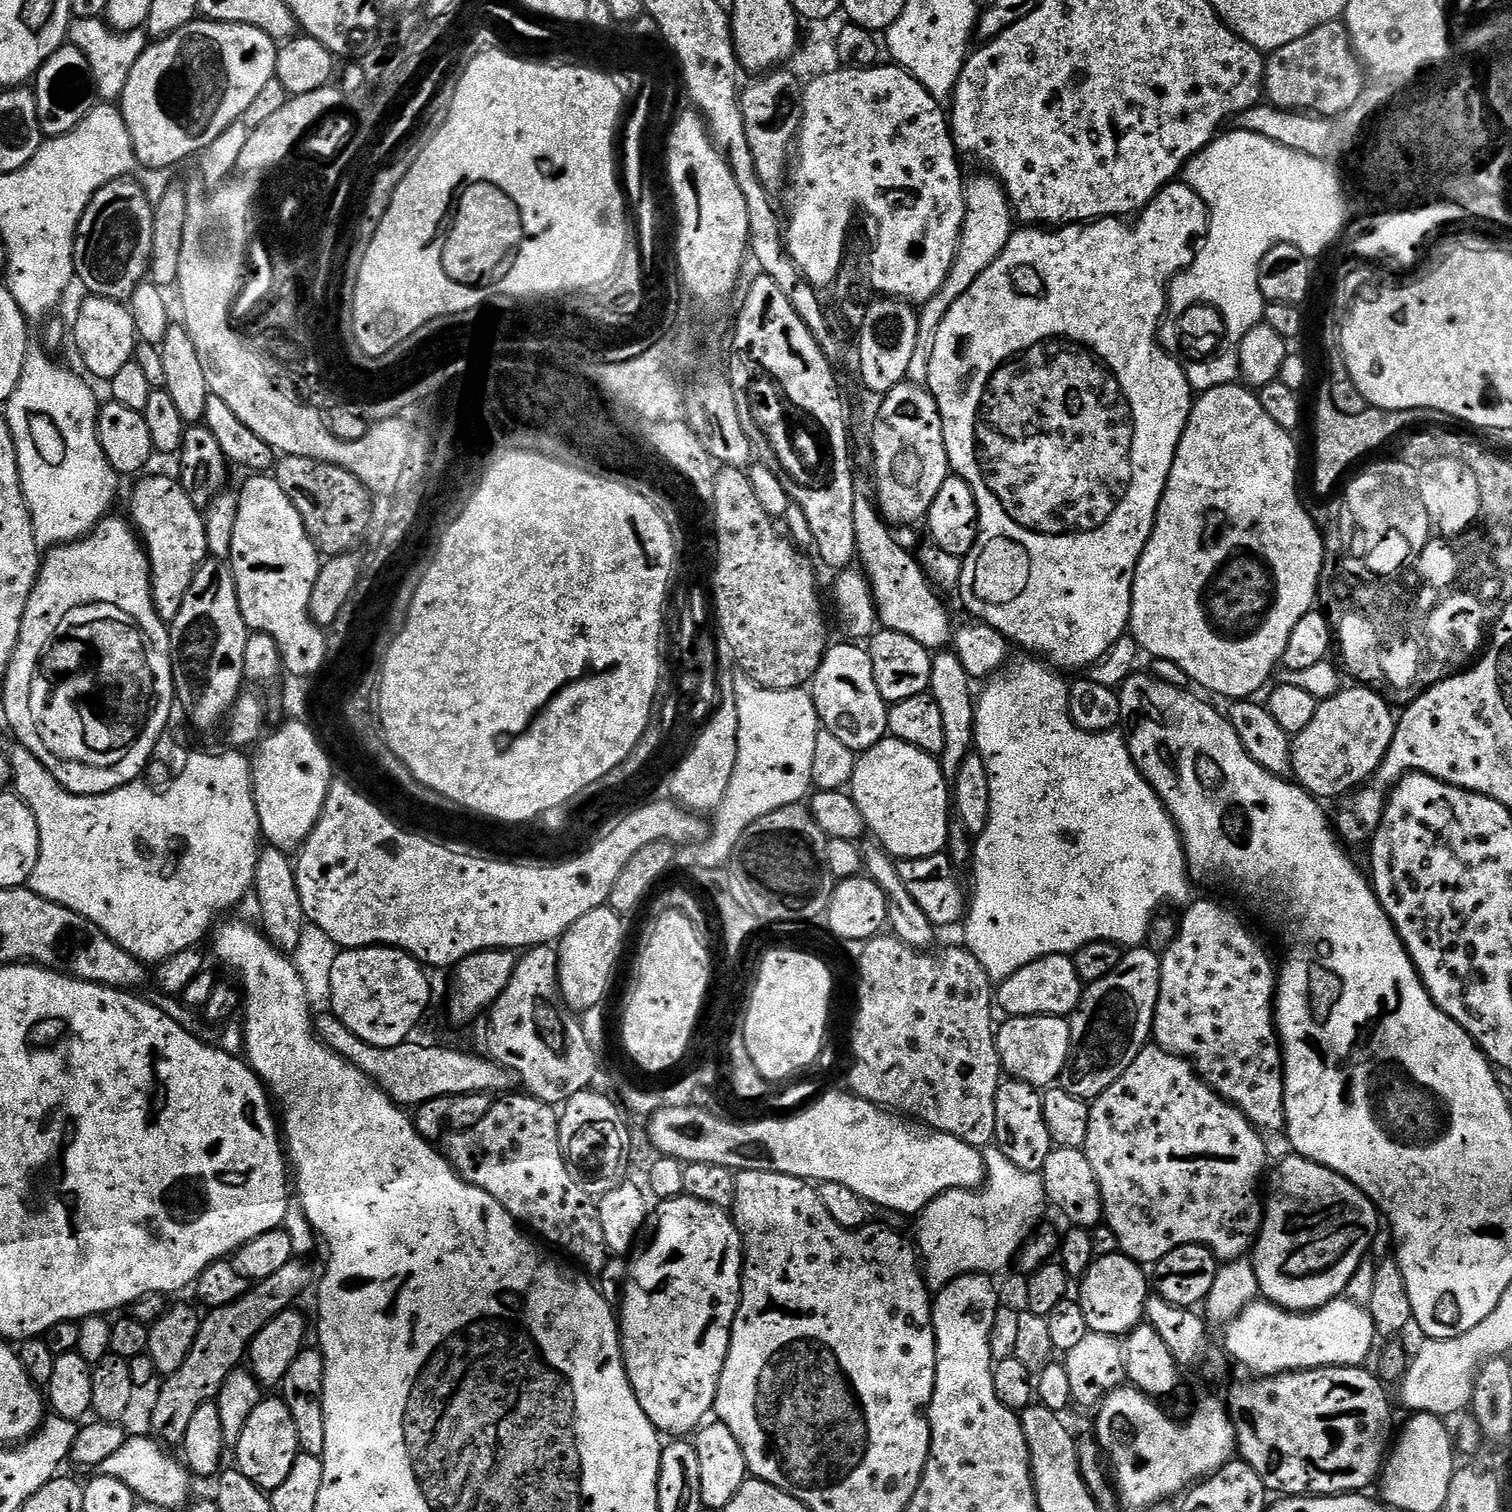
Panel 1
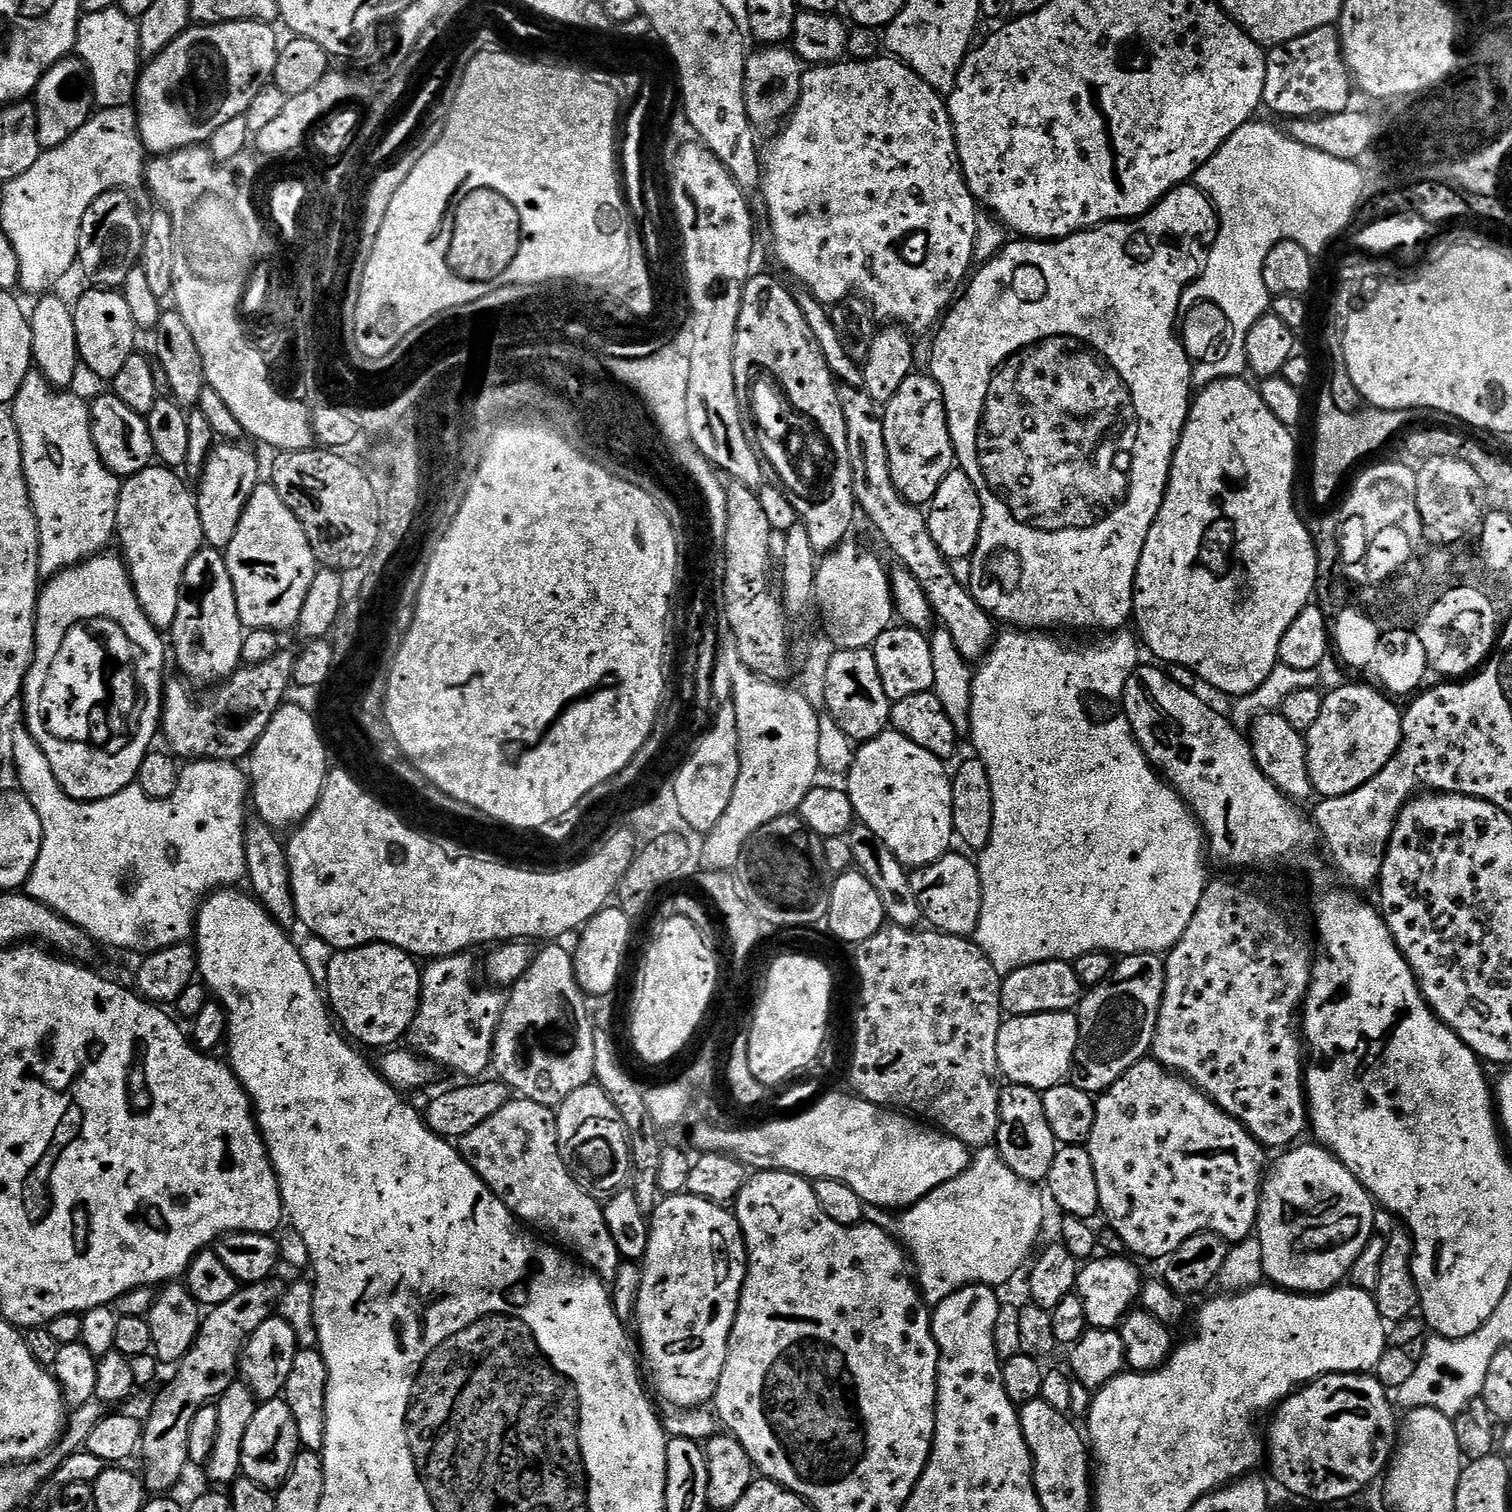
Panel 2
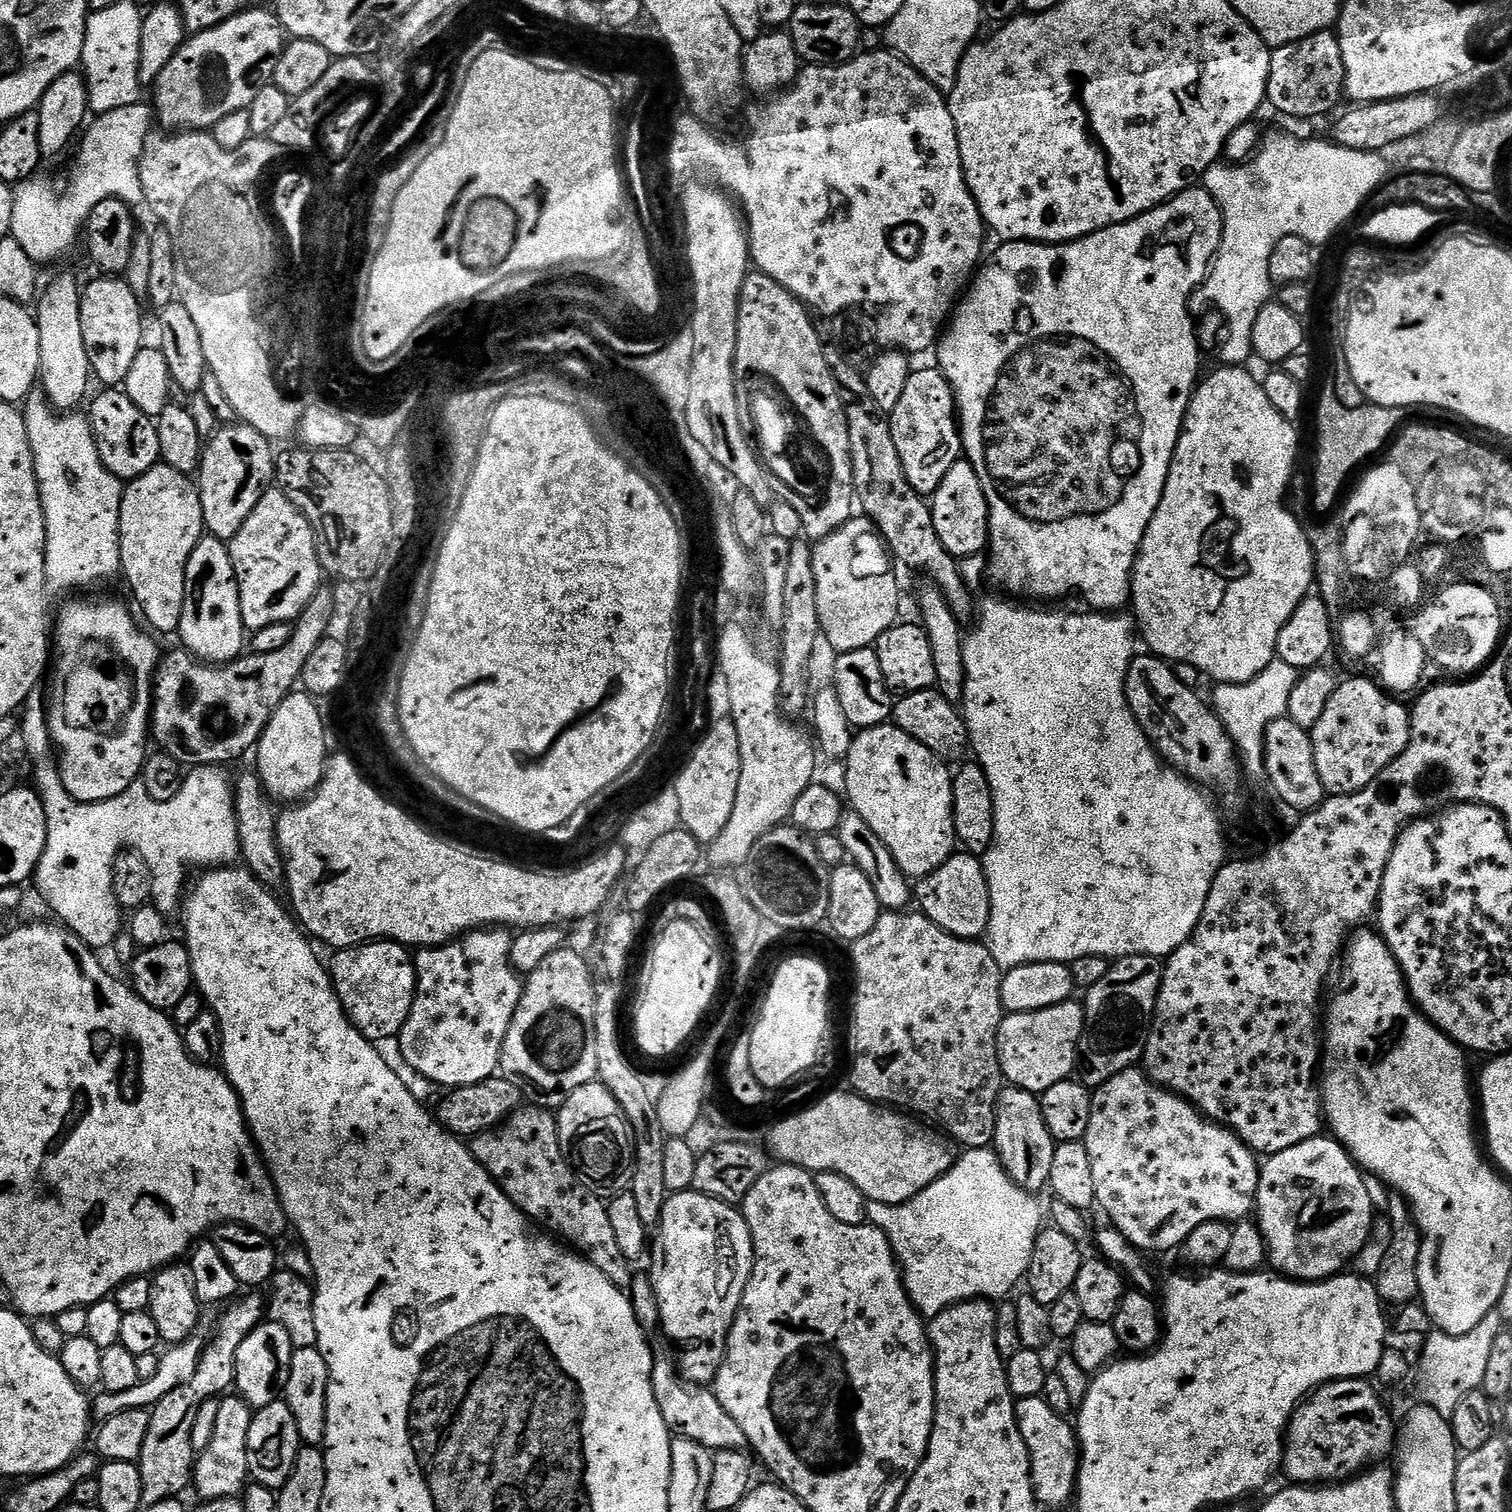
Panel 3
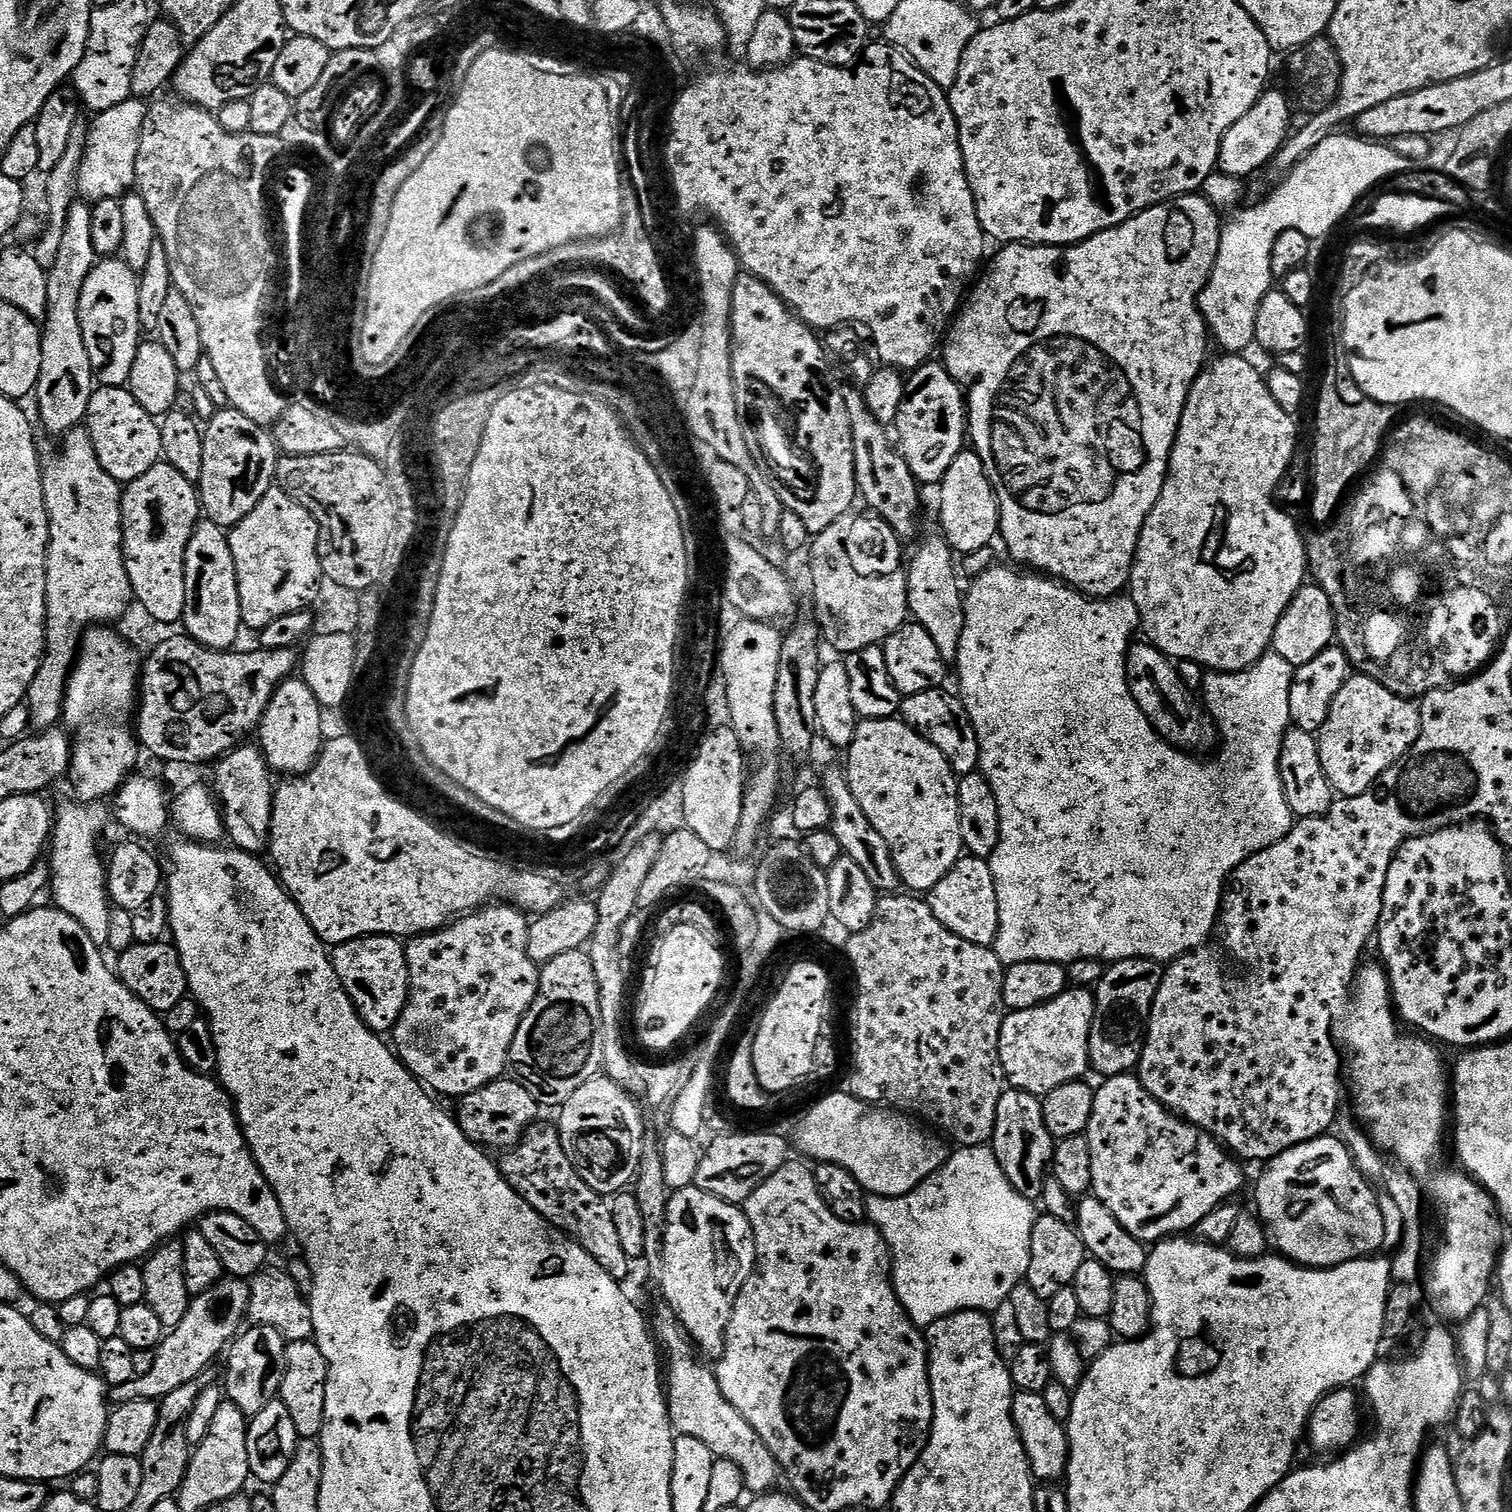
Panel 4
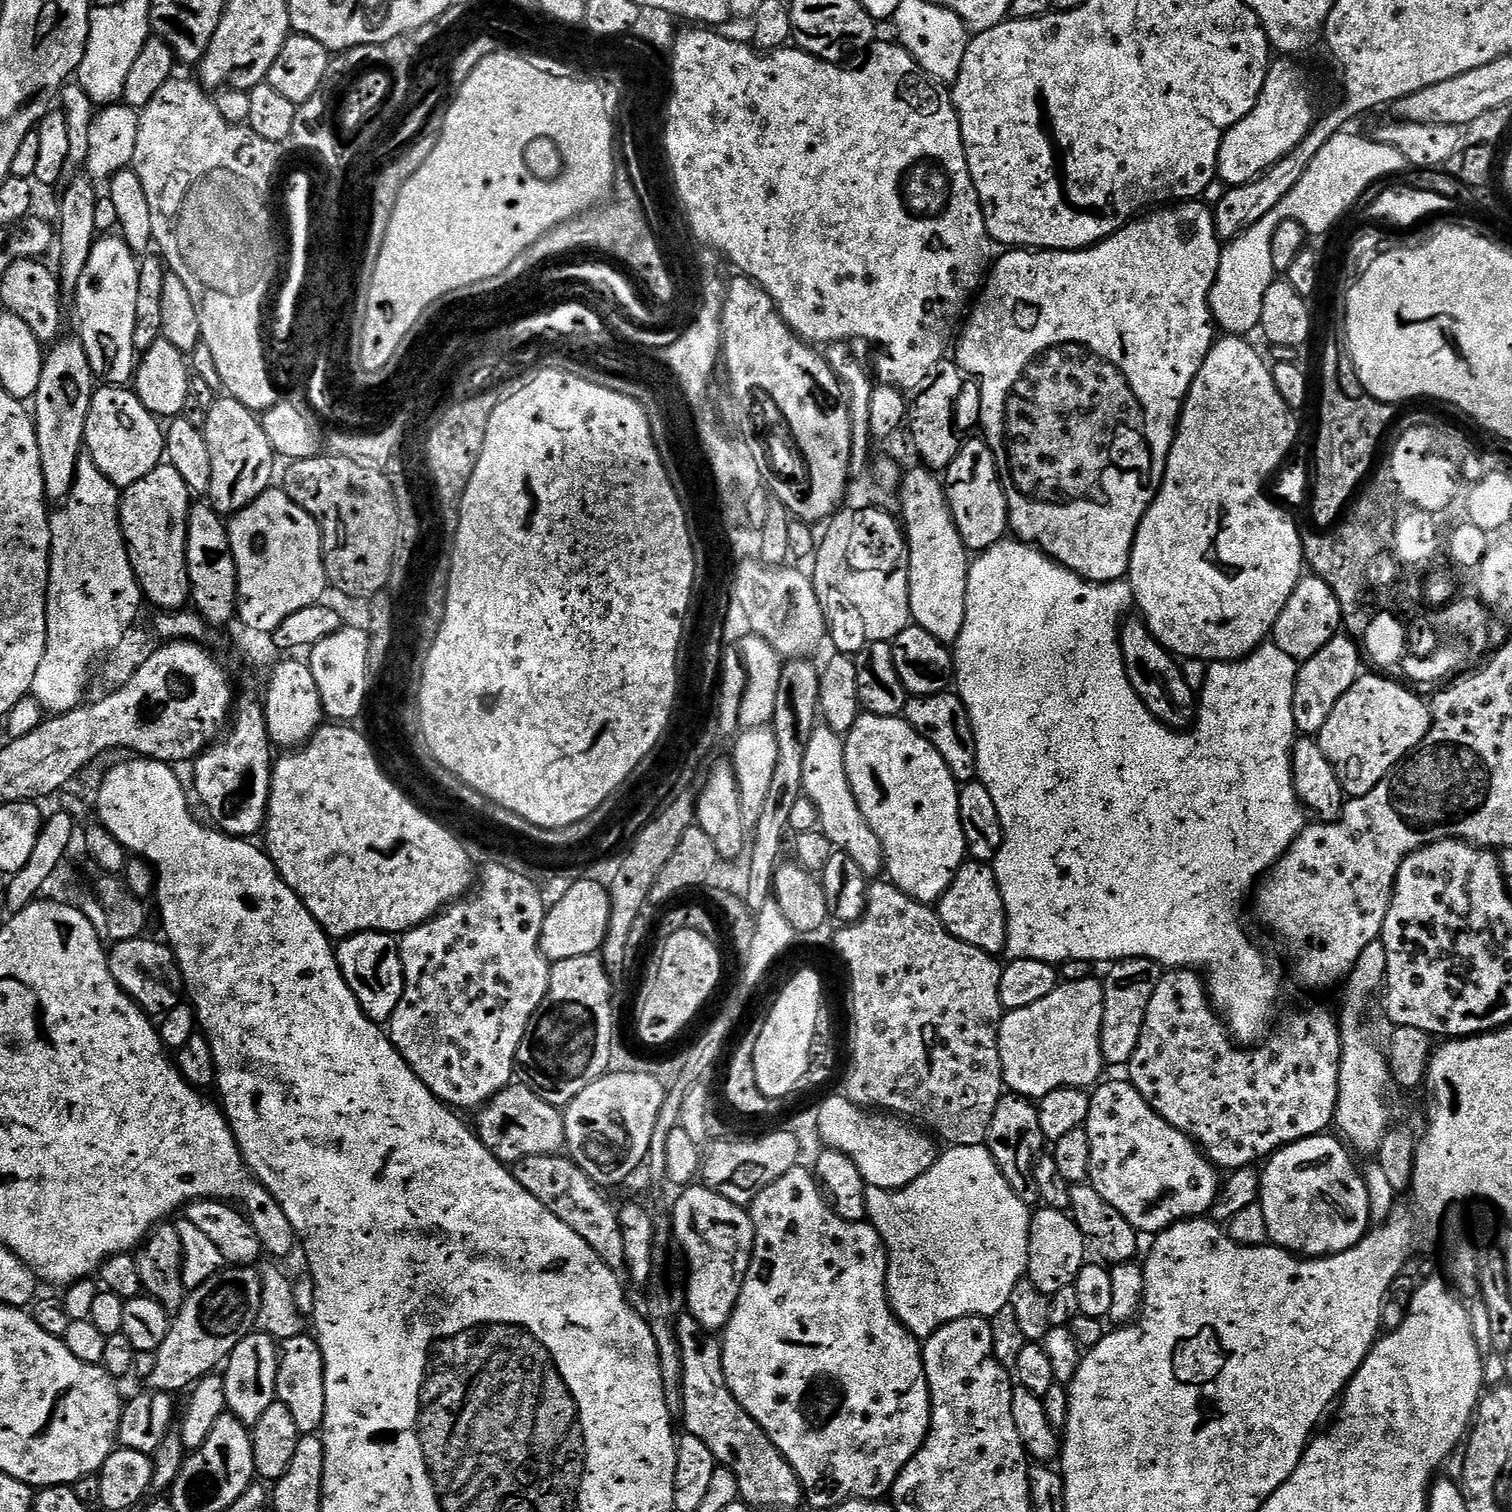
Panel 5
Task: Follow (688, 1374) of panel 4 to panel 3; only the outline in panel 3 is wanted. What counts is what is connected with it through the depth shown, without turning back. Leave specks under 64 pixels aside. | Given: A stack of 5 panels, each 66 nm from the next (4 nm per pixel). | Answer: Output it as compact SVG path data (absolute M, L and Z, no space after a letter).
M657 1355L652 1361L652 1389L658 1402L658 1410L662 1410L662 1418L673 1437L690 1442L698 1442L709 1450L744 1450L749 1447L746 1434L742 1434L742 1426L722 1410L722 1402L718 1402L715 1391L702 1384L689 1384L680 1375L677 1365L666 1357Z

